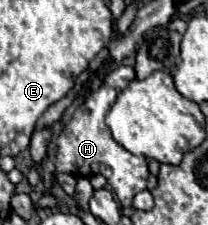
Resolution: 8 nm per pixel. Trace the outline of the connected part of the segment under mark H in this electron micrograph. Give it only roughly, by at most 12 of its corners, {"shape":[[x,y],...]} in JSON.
{"shape":[[131,66],[111,70],[57,136],[55,168],[103,174],[121,206],[147,188],[147,158],[119,146],[105,114]]}

